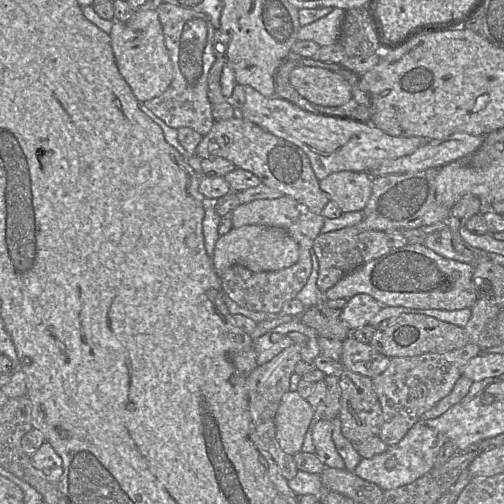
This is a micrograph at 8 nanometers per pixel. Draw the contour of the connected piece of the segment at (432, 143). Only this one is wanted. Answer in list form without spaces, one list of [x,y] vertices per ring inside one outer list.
[[[455,133],[444,139],[429,140],[414,153],[382,164],[371,172],[371,177],[438,169],[451,162],[468,159],[482,146],[485,137]]]

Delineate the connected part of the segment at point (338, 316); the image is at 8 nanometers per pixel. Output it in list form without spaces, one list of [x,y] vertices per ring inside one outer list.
[[[324,300],[307,307],[299,319],[324,338],[344,341],[351,335],[351,330],[342,317],[342,310],[329,308]]]

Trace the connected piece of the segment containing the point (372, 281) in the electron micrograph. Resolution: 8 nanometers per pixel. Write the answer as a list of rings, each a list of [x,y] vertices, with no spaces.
[[[408,244],[401,249],[392,250],[386,256],[363,263],[324,292],[324,299],[349,300],[357,294],[368,294],[384,307],[444,311],[471,309],[476,302],[473,273],[473,264],[444,258],[425,245]]]

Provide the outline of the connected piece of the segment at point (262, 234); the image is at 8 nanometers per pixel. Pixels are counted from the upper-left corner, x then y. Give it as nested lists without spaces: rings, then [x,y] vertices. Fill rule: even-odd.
[[[245,225],[232,228],[216,241],[212,265],[216,273],[239,264],[254,272],[277,271],[292,266],[299,259],[299,246],[282,228],[267,225]]]

